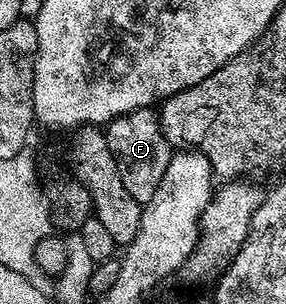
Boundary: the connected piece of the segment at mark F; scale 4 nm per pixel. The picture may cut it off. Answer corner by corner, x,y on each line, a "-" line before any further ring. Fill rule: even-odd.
152,108
136,109
122,117
115,117
104,130
111,155
119,167
119,175
123,179
123,187
131,195
131,199
142,203
155,195
155,187
159,187
159,179
163,179
163,171
167,171
167,163
171,156
171,147
161,131
161,118

